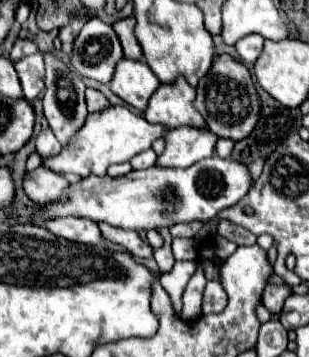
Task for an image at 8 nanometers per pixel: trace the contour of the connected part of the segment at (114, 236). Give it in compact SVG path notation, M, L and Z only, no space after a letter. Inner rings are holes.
M99 222L99 230L101 230L103 238L129 248L135 256L141 256L141 258L151 258L153 256L153 250L131 230L119 230L119 228L115 228L111 224L105 224L105 222Z

